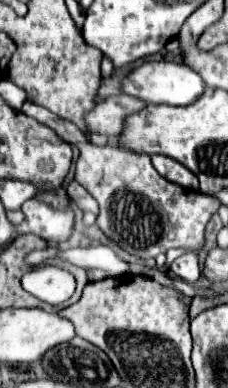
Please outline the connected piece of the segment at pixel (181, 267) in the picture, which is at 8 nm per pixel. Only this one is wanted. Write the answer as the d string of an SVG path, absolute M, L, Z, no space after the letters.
M184 253L182 257L174 259L170 263L170 273L180 277L182 281L188 281L188 283L196 283L198 277L200 277L200 267L198 267L198 257L194 253Z

